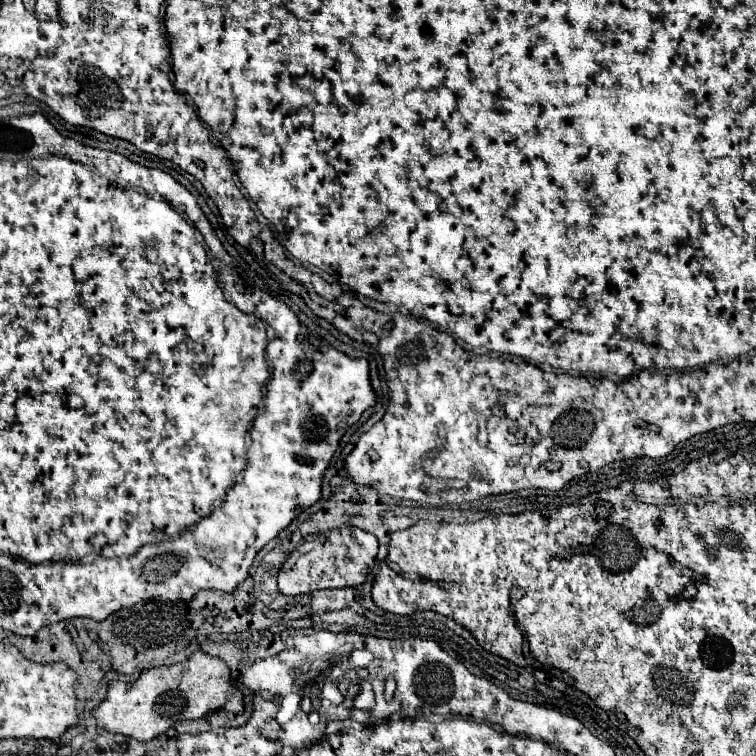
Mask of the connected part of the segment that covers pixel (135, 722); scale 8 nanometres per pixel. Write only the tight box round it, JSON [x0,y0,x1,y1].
[92,652,236,740]

